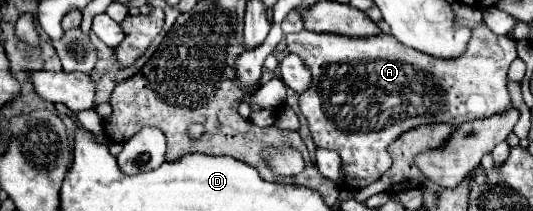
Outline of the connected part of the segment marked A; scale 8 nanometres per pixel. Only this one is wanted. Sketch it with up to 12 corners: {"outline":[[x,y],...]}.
{"outline":[[485,25],[455,61],[391,35],[307,29],[287,49],[343,189],[387,169],[405,129],[511,109],[517,43]]}

